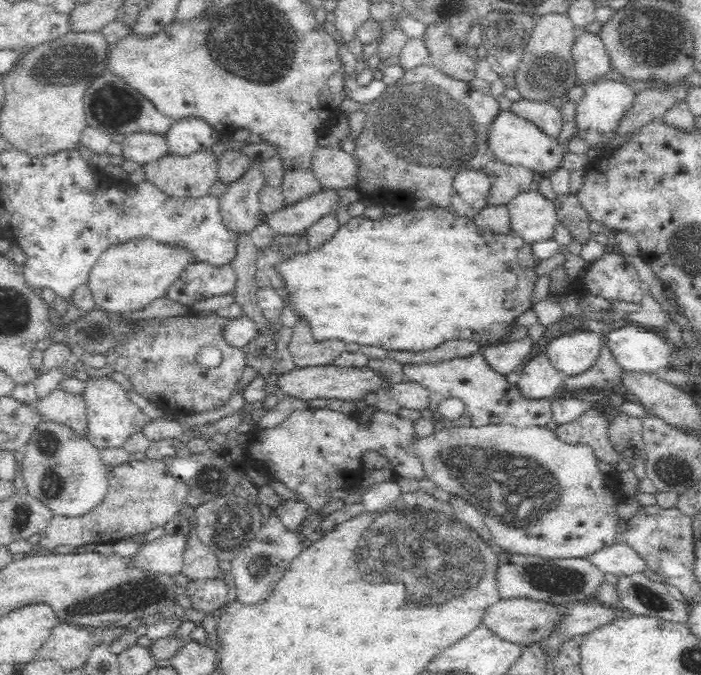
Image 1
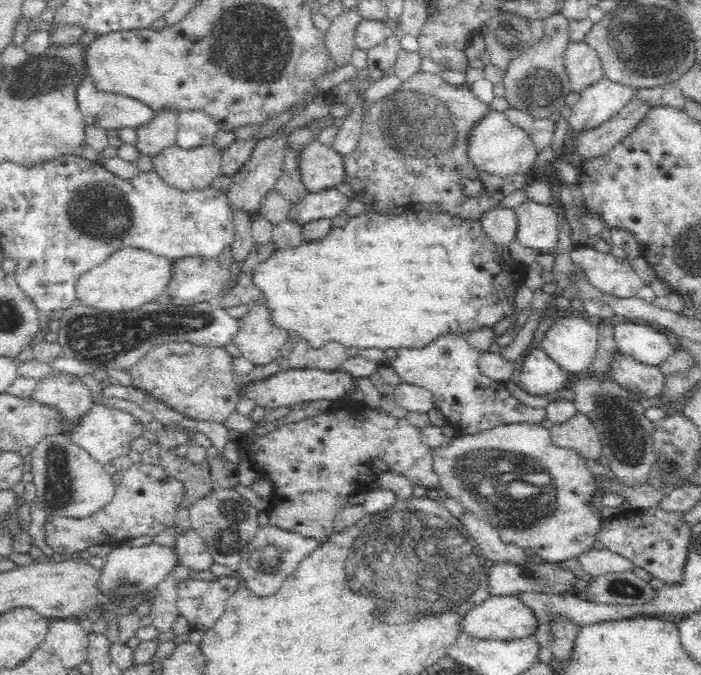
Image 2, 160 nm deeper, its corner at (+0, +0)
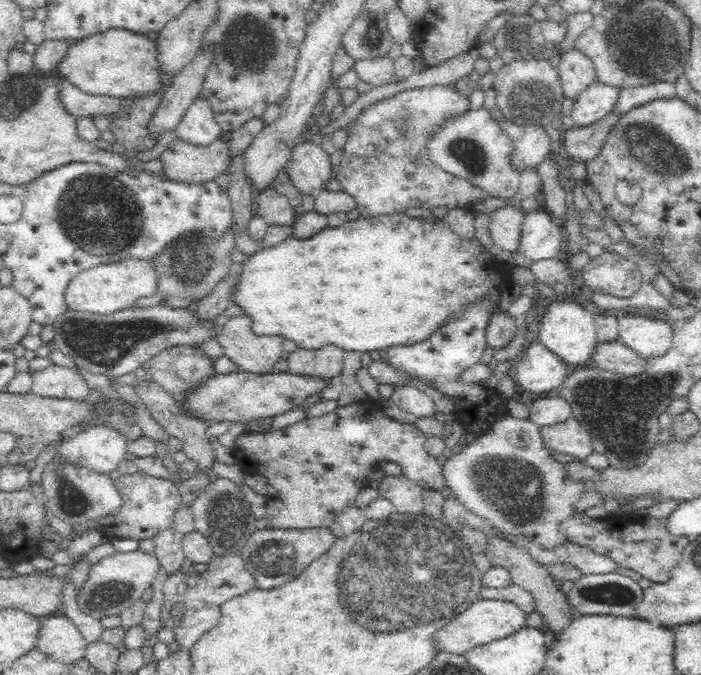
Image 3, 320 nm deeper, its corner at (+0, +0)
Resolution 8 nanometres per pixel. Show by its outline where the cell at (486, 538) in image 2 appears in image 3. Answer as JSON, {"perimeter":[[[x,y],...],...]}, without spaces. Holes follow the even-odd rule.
{"perimeter":[[[489,536],[489,538],[490,547],[488,547],[488,552],[485,555],[490,559],[492,566],[506,568],[512,574],[512,582],[532,594],[535,601],[535,610],[542,615],[545,628],[551,630],[553,634],[562,632],[576,615],[573,614],[567,596],[560,594],[559,582],[550,576],[547,568],[537,564],[532,556],[525,552],[524,547],[515,546],[508,540],[501,540],[501,538],[494,536]]]}

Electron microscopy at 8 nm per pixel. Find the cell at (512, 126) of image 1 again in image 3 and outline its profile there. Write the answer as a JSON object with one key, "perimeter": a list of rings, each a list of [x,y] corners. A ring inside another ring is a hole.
{"perimeter":[[[484,108],[469,110],[468,113],[435,127],[429,140],[426,140],[426,149],[436,167],[468,180],[492,198],[510,200],[519,190],[520,173],[510,166],[509,160],[514,150],[513,140],[499,129],[498,118]]]}

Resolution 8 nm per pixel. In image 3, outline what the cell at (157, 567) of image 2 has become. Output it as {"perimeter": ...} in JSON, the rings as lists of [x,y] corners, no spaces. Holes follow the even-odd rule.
{"perimeter":[[[118,551],[108,558],[102,558],[97,564],[92,564],[88,574],[88,580],[82,584],[76,596],[77,606],[79,610],[85,615],[90,616],[91,619],[101,620],[105,617],[113,617],[120,615],[127,607],[134,602],[142,599],[142,595],[148,587],[153,586],[154,578],[156,578],[159,570],[159,561],[155,554],[144,554],[144,552],[126,552],[120,553]]]}

